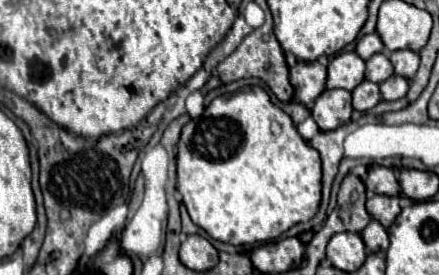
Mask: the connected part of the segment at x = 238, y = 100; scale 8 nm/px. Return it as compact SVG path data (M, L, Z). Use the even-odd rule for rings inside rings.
M247 86L215 98L199 118L189 120L181 128L177 142L177 190L193 224L203 228L213 240L233 246L267 242L315 216L321 202L321 158L299 136L293 120L269 100L263 88ZM273 120L279 122L281 136L271 132Z

